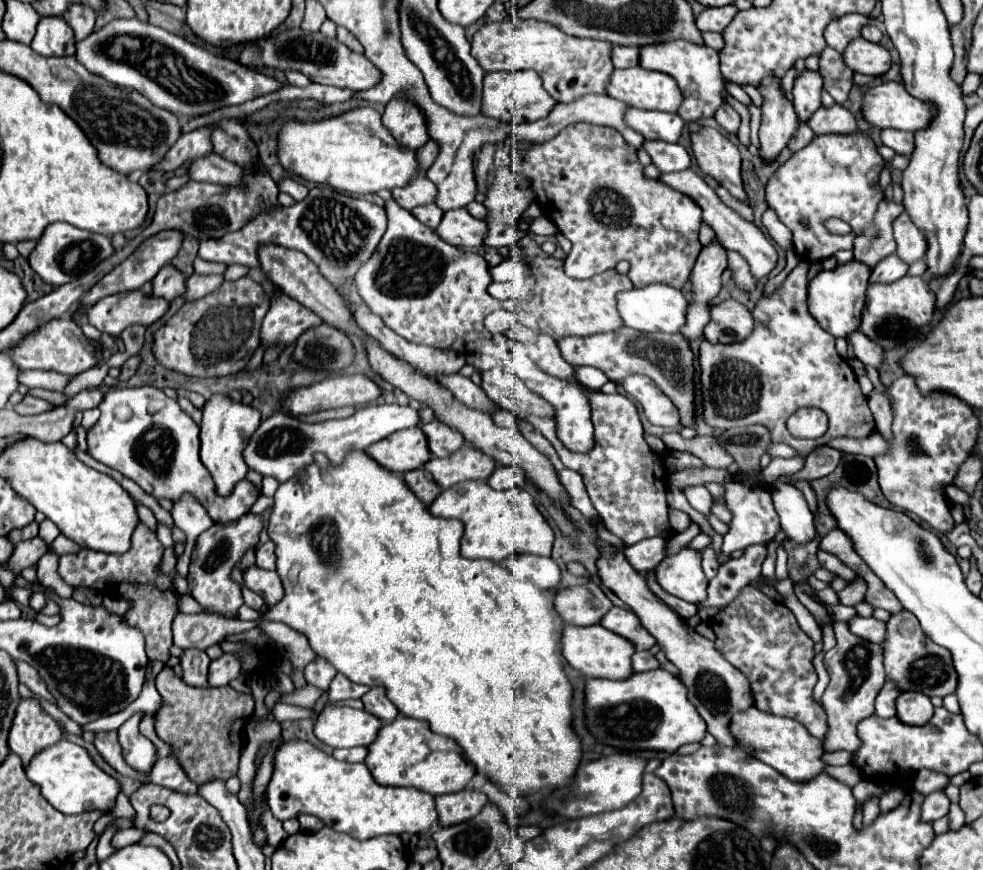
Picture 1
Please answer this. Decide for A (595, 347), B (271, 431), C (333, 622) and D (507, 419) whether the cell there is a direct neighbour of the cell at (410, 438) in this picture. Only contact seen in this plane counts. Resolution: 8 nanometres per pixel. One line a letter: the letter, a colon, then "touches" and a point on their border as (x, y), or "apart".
A: apart
B: touches (390, 435)
C: touches (381, 465)
D: apart

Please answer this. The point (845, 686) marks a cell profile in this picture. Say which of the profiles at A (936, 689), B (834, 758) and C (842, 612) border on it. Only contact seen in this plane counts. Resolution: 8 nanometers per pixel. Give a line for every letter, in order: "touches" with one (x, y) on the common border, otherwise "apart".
A: touches (882, 662)
B: touches (840, 749)
C: touches (840, 620)

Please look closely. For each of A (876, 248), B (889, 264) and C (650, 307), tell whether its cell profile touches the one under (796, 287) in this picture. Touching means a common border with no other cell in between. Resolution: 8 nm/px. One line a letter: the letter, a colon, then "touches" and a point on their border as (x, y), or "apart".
A: apart
B: apart
C: apart

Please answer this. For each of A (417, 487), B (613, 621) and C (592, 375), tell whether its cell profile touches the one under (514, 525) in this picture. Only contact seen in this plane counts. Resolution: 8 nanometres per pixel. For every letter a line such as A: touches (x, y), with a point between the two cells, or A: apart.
A: touches (433, 500)
B: apart
C: apart

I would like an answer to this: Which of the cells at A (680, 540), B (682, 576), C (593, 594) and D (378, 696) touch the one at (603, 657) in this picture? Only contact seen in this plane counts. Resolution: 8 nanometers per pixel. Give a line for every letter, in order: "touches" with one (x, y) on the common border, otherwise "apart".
A: apart
B: apart
C: touches (582, 626)
D: apart

